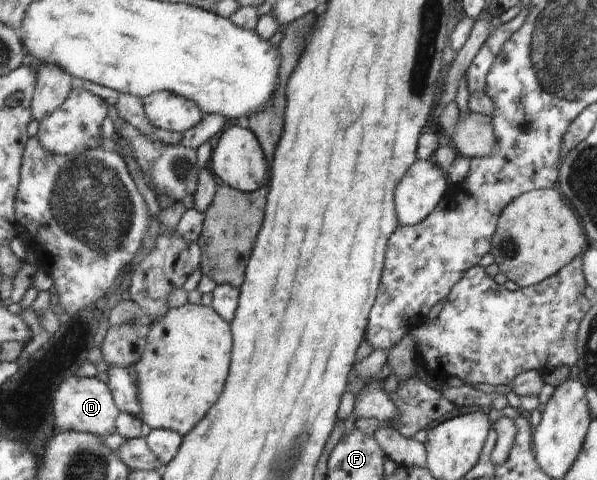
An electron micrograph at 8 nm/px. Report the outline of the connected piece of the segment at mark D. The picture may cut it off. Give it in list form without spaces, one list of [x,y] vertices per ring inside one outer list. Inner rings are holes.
[[[69,376],[53,393],[53,418],[61,430],[86,432],[104,438],[116,432],[120,413],[108,384],[97,377]]]

